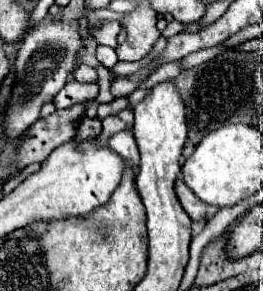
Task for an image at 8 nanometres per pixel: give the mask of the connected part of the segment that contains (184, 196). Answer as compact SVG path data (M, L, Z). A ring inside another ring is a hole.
M179 173L177 179L175 179L175 195L177 195L179 203L183 205L185 213L187 213L193 221L201 221L203 217L207 217L209 207L207 207L197 195L193 195L193 191L183 183L181 173Z

